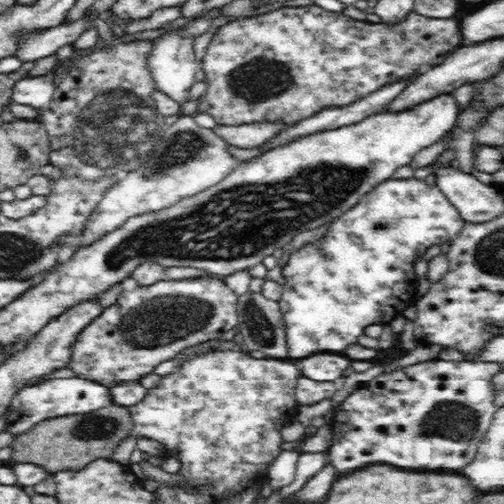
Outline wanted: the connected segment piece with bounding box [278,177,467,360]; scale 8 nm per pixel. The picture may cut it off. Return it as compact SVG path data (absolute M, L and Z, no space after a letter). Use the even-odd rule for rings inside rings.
M392 178L382 181L373 189L370 189L354 206L351 206L346 212L343 212L336 220L331 219L322 236L318 236L318 240L310 240L308 244L300 245L292 250L288 262L284 264L282 275L286 279L283 285L283 293L279 300L281 312L288 323L288 338L290 338L290 350L292 350L292 359L306 358L310 354L318 354L318 352L346 352L350 346L356 346L360 342L362 336L362 326L370 326L370 324L390 324L392 320L396 320L398 316L405 314L415 303L418 288L418 274L416 274L416 264L420 262L420 258L434 246L442 246L442 244L451 244L460 236L460 232L464 230L464 224L467 220L462 218L460 211L452 201L440 188L438 183L428 184L422 178Z

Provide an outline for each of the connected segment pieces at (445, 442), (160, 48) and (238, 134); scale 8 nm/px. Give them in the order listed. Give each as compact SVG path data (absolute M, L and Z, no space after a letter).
M431 360L406 366L406 368L398 368L398 370L382 374L382 376L376 376L370 382L364 382L364 386L359 386L333 410L330 423L331 441L329 450L326 452L329 455L331 467L338 476L354 474L356 470L366 468L366 466L374 466L374 464L388 464L388 466L398 466L398 468L406 468L406 470L430 470L430 472L458 472L458 470L462 470L464 466L468 466L474 460L484 436L490 430L496 412L498 412L499 407L494 404L494 390L490 382L490 377L498 371L497 364Z
M176 30L164 34L151 57L151 70L160 92L181 106L192 101L192 88L198 84L196 72L203 70L195 58L194 41L180 39Z
M256 122L256 123L242 123L237 125L229 125L229 124L220 124L213 128L211 128L211 134L213 134L216 138L219 138L224 144L237 146L238 148L254 148L257 144L263 143L268 140L273 134L281 129L281 124L277 123L266 123L266 122Z

